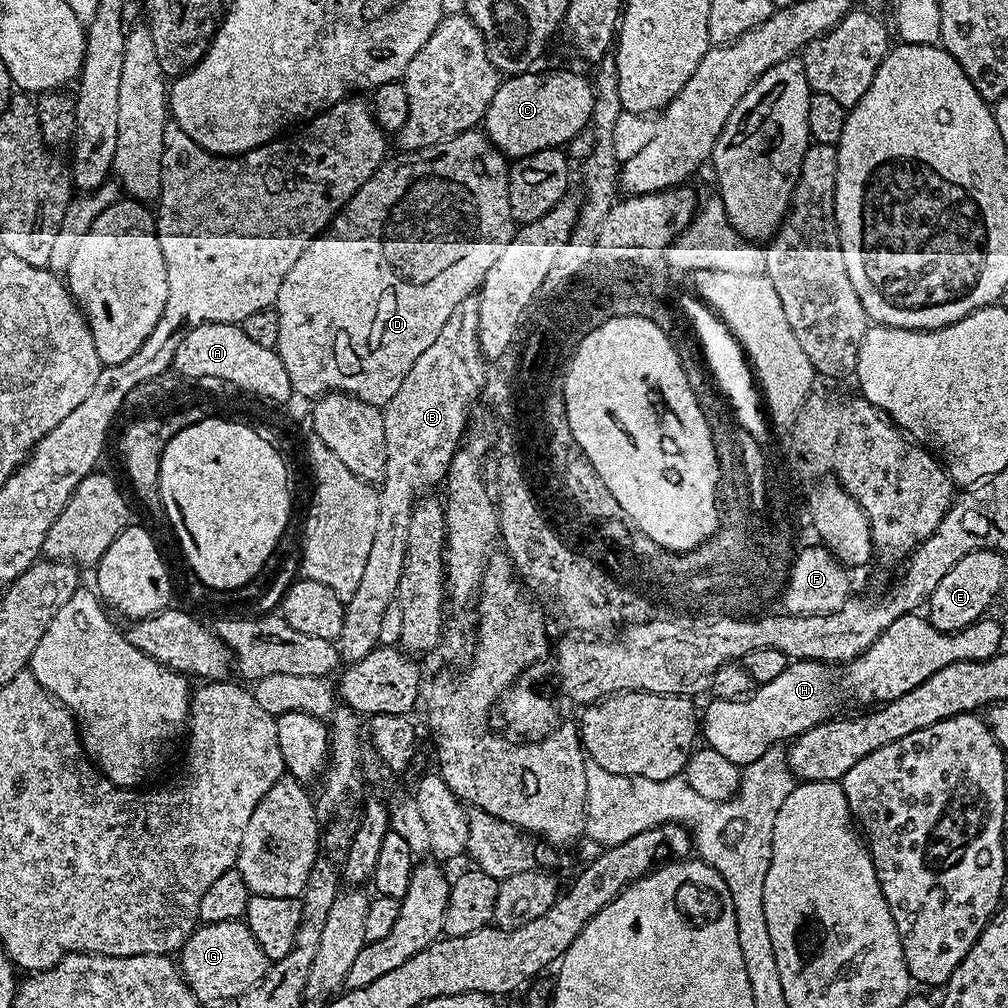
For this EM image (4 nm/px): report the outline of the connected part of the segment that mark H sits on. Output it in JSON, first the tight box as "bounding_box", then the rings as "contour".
{"bounding_box":[702,660,834,766],"contour":[[[816,660],[791,661],[773,682],[759,685],[743,700],[711,699],[702,714],[702,736],[705,743],[737,766],[755,763],[770,747],[821,724],[830,715],[834,684],[826,676],[827,669]]]}

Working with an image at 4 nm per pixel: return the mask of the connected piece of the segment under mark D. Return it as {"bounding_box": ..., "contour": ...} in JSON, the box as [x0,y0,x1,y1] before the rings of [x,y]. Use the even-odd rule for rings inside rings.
{"bounding_box":[274,130,514,406],"contour":[[[473,130],[463,132],[454,138],[450,138],[446,142],[438,142],[434,146],[426,146],[422,150],[414,150],[413,152],[401,151],[399,155],[400,157],[389,155],[387,159],[385,159],[384,163],[380,166],[380,170],[374,173],[373,176],[348,199],[348,203],[336,213],[327,231],[319,236],[312,237],[312,240],[306,246],[306,250],[302,250],[302,258],[298,258],[298,262],[294,262],[294,266],[290,268],[290,274],[286,274],[286,278],[282,280],[282,287],[278,290],[278,298],[274,305],[274,311],[277,314],[278,320],[278,342],[275,346],[275,350],[286,366],[286,374],[290,374],[292,391],[297,397],[312,396],[311,398],[319,398],[329,392],[347,392],[348,395],[356,396],[367,404],[386,406],[392,401],[394,394],[398,394],[398,386],[402,386],[402,382],[406,378],[406,374],[410,374],[414,362],[418,362],[418,358],[422,358],[422,354],[426,354],[426,346],[433,344],[438,338],[438,334],[442,334],[442,326],[446,326],[446,322],[450,322],[450,318],[455,314],[458,310],[458,306],[465,298],[473,295],[473,293],[479,289],[486,278],[486,274],[490,270],[490,266],[494,266],[494,262],[498,262],[498,257],[502,255],[502,250],[506,250],[508,243],[513,240],[514,221],[511,214],[510,198],[508,197],[508,173],[510,164],[506,159],[505,153],[501,152],[500,149],[488,139],[483,131]]]}

